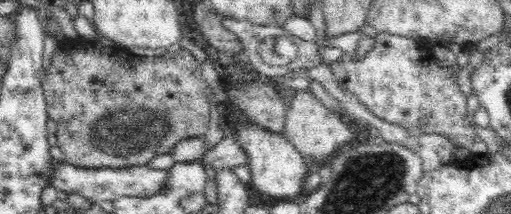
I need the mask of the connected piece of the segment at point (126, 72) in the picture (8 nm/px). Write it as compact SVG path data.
M70 42L68 46L57 46L49 72L44 79L40 79L43 86L48 116L57 122L58 147L66 158L65 161L82 168L126 168L147 165L153 158L170 153L181 140L205 135L210 124L210 101L208 101L208 84L202 77L201 64L187 49L167 52L160 56L138 56L129 50L118 46L104 46L98 42Z

